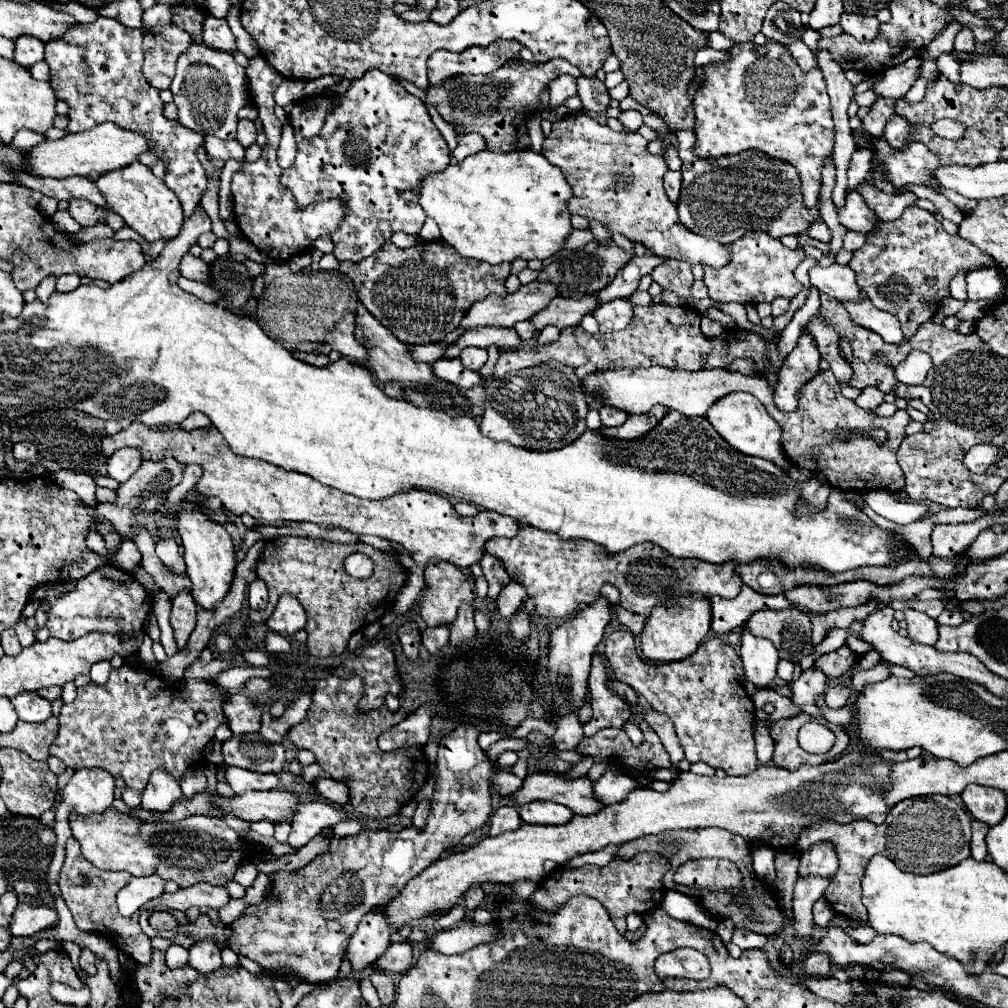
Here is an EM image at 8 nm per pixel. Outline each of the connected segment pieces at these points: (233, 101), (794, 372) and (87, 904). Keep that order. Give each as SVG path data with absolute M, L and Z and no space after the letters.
M191 44L177 60L177 72L169 86L173 102L177 106L177 122L201 136L217 136L221 140L233 140L237 132L237 112L247 104L249 80L245 68L235 62L233 56L211 50L207 46Z
M803 330L797 346L787 354L777 374L779 380L775 388L775 404L779 410L793 412L793 408L797 408L797 392L819 372L819 360L821 356L813 336Z
M75 838L67 840L67 856L65 856L65 864L59 872L59 888L61 894L75 918L75 924L79 926L79 930L85 932L95 932L101 934L103 938L107 938L111 944L119 946L121 952L125 952L127 956L131 956L135 962L139 964L149 964L151 960L151 938L141 930L139 922L137 922L137 914L133 914L133 918L123 918L119 916L119 910L115 906L115 894L129 882L129 872L103 872L99 868L95 868L93 864L89 864L83 854L81 854L81 846Z

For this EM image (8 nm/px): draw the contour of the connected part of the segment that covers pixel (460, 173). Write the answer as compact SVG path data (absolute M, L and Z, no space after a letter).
M513 150L513 152L507 152L507 154L495 154L495 152L477 152L477 154L471 154L467 156L463 162L459 164L449 164L443 172L435 172L433 176L427 176L419 188L419 204L421 208L425 210L425 214L429 218L433 218L441 230L441 238L451 244L463 258L473 258L473 260L479 260L479 262L489 262L489 264L501 264L501 262L513 262L517 258L523 258L523 260L533 260L533 258L539 258L539 260L547 260L551 258L553 254L561 252L565 248L565 240L567 236L571 234L573 226L571 226L571 214L567 210L567 200L573 196L571 192L571 186L567 184L563 172L553 166L543 154L537 154L533 150Z

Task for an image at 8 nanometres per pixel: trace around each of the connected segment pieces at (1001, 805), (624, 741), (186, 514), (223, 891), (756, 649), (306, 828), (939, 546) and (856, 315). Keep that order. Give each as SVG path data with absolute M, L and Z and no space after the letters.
M969 784L965 792L961 792L961 800L975 820L981 820L989 826L999 824L1007 812L1005 792L997 792L993 788Z
M641 722L641 732L645 734L645 742L641 746L633 746L623 730L603 728L601 732L597 732L597 736L583 738L581 744L577 746L577 750L583 756L593 756L595 762L601 762L601 760L607 760L607 758L615 758L623 770L633 770L633 772L645 772L645 770L657 770L657 768L671 768L669 754L665 752L659 736L649 728L647 722Z
M179 510L175 520L181 544L185 548L183 558L187 564L187 576L193 582L193 598L205 610L213 610L213 606L227 594L235 574L235 548L231 536L221 524L213 522L201 510Z
M195 884L185 890L177 890L175 894L163 894L157 902L159 906L167 906L169 910L189 910L191 906L197 908L221 908L229 902L227 888L211 886L211 884Z
M743 626L739 654L745 664L745 678L749 678L759 688L767 688L777 676L777 648L769 640L753 636L747 626Z
M313 800L313 802L303 802L293 810L291 816L291 834L289 834L289 844L293 848L301 848L307 842L311 842L311 838L321 832L323 828L335 826L341 820L349 820L347 812L343 812L341 808L329 804L329 802L321 802L321 800Z
M983 516L967 524L937 524L931 534L933 556L953 558L961 554L979 536L981 530L991 528L993 524L995 524L993 516Z
M869 298L855 300L855 302L853 300L845 300L843 306L845 306L845 310L851 316L851 320L857 326L867 328L871 332L877 332L885 342L893 344L893 342L901 342L903 340L903 332L899 328L899 320L893 314L887 314L887 312L875 308Z

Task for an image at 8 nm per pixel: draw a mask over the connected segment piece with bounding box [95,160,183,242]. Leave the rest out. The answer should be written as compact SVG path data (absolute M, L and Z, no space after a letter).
M135 160L133 164L121 168L121 172L103 174L99 180L95 180L95 186L105 196L105 200L109 200L113 212L117 212L125 220L125 224L135 232L139 232L147 242L171 240L181 230L183 224L181 202L165 186L161 178L153 176L149 166Z

